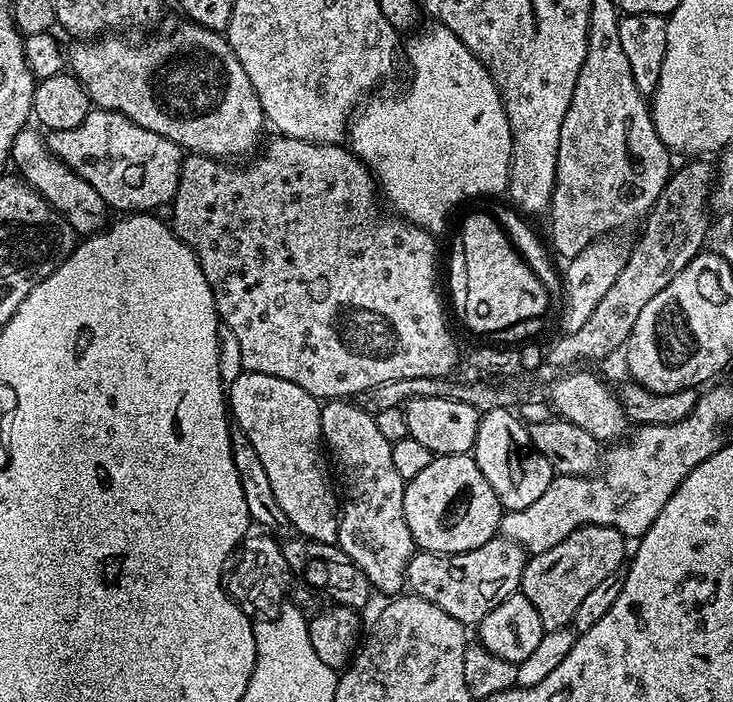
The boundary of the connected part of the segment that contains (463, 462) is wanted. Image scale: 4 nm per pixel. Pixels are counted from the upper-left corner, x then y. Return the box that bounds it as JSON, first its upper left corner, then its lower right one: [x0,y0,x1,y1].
[402,455,502,552]

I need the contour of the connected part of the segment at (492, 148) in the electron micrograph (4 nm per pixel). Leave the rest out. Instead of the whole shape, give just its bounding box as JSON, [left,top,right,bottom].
[350,27,512,234]

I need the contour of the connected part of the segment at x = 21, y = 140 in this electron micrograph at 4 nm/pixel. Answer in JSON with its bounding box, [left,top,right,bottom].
[10,126,110,237]

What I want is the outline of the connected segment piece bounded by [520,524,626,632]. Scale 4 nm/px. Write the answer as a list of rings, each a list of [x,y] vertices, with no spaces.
[[[587,524],[562,538],[558,546],[537,556],[527,557],[520,579],[520,591],[530,598],[534,610],[538,610],[538,618],[542,618],[545,632],[568,628],[586,594],[590,594],[590,590],[594,590],[602,578],[610,578],[621,571],[625,563],[624,544],[626,538],[618,530],[610,526]]]

